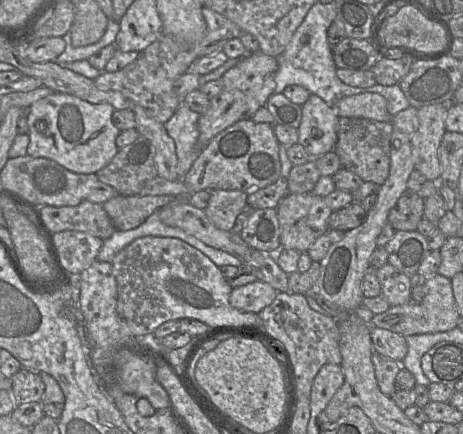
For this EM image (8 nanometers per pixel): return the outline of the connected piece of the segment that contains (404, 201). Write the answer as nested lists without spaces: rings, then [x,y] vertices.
[[[407,189],[391,209],[388,222],[395,231],[415,231],[424,218],[424,199]]]

